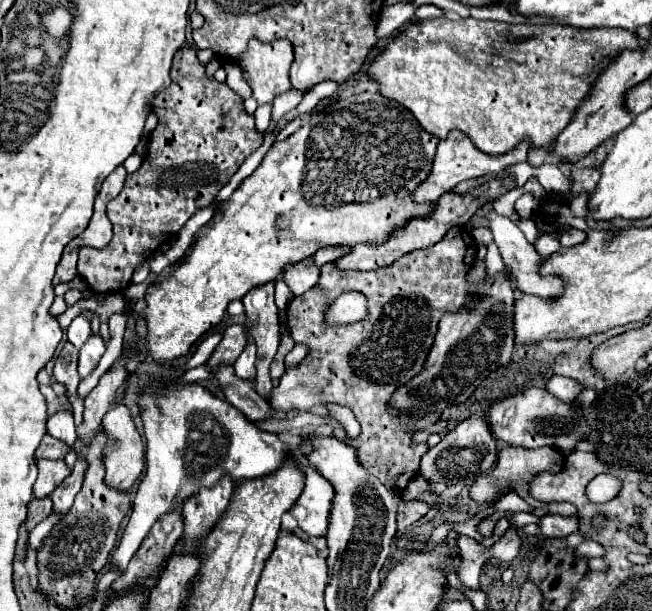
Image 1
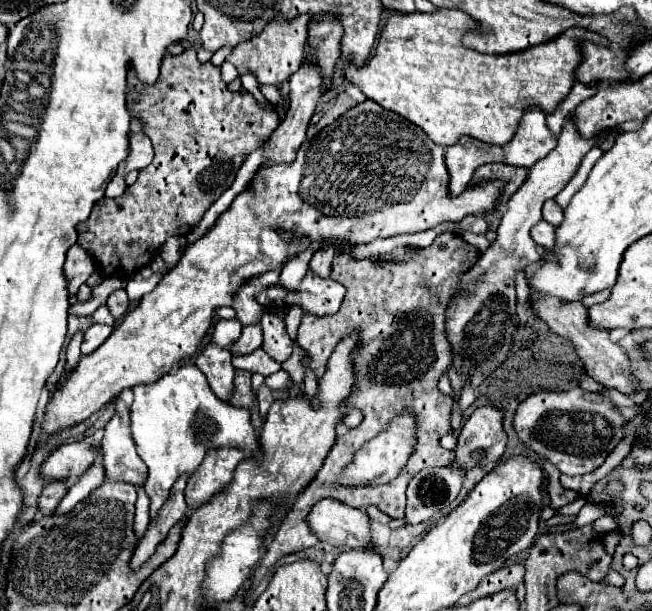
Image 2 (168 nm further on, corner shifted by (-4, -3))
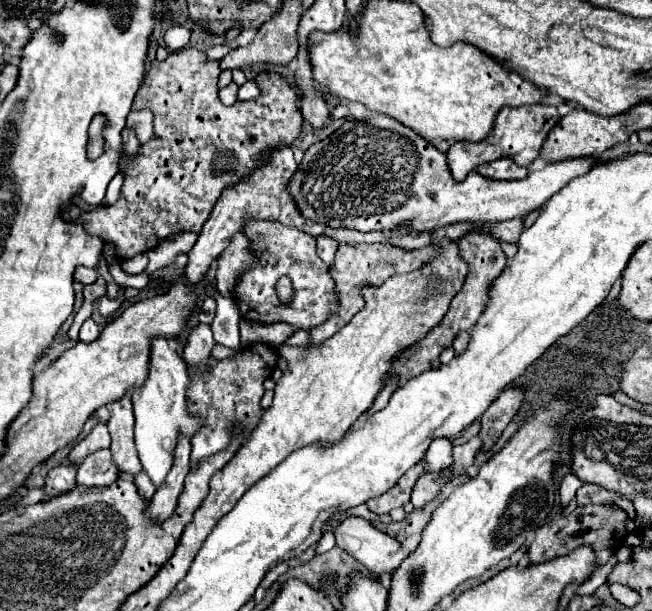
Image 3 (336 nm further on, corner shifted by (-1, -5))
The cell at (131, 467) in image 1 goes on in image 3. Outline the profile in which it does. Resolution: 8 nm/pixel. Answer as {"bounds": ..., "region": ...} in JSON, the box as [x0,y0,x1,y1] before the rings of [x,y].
{"bounds":[107,392,141,474],"region":[[[125,392],[123,398],[107,404],[111,418],[107,422],[109,432],[111,432],[111,452],[113,460],[117,460],[117,466],[121,472],[137,474],[141,472],[141,462],[137,458],[135,442],[133,442],[133,406],[131,406],[131,396]]]}

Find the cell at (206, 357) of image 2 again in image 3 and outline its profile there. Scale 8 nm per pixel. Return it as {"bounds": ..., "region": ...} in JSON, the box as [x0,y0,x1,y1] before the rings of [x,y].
{"bounds":[183,324,215,372],"region":[[[199,324],[191,330],[191,334],[187,338],[187,344],[185,344],[185,350],[183,350],[183,360],[189,366],[195,366],[197,372],[205,372],[205,364],[211,356],[213,346],[215,346],[215,340],[213,340],[211,326]]]}

